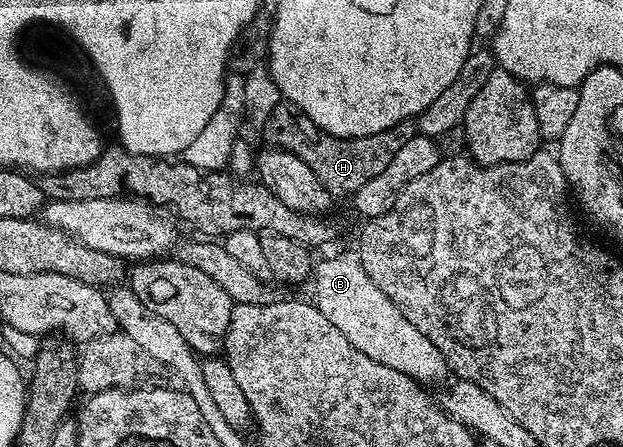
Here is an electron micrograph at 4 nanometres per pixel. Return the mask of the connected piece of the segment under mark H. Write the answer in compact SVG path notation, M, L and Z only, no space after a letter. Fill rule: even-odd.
M285 101L272 109L272 117L268 117L264 131L267 141L270 142L267 144L271 148L291 151L296 153L296 157L303 159L312 169L312 173L316 173L320 185L328 189L331 197L355 195L360 185L364 185L364 181L372 181L372 177L377 177L392 162L392 157L396 157L396 152L406 142L412 141L414 135L419 134L417 122L407 121L398 123L384 133L341 139L320 129L299 107Z

